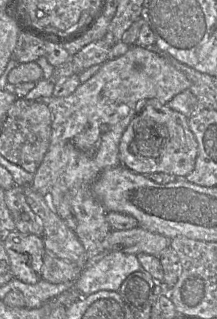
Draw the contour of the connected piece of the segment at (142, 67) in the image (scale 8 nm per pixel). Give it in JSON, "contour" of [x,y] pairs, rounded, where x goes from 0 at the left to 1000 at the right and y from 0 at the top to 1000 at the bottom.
{"contour":[[[618,138],[562,176],[484,191],[465,213],[396,257],[373,260],[332,295],[300,304],[240,298],[161,310],[226,335],[240,392],[226,464],[152,545],[143,586],[207,618],[244,658],[350,734],[406,799],[406,824],[488,790],[488,746],[516,724],[488,690],[488,655],[424,605],[433,567],[484,530],[558,517],[553,436],[641,326],[714,307],[747,329],[765,329],[806,298],[871,279],[876,266],[853,232],[806,213],[774,182],[677,147]]]}

